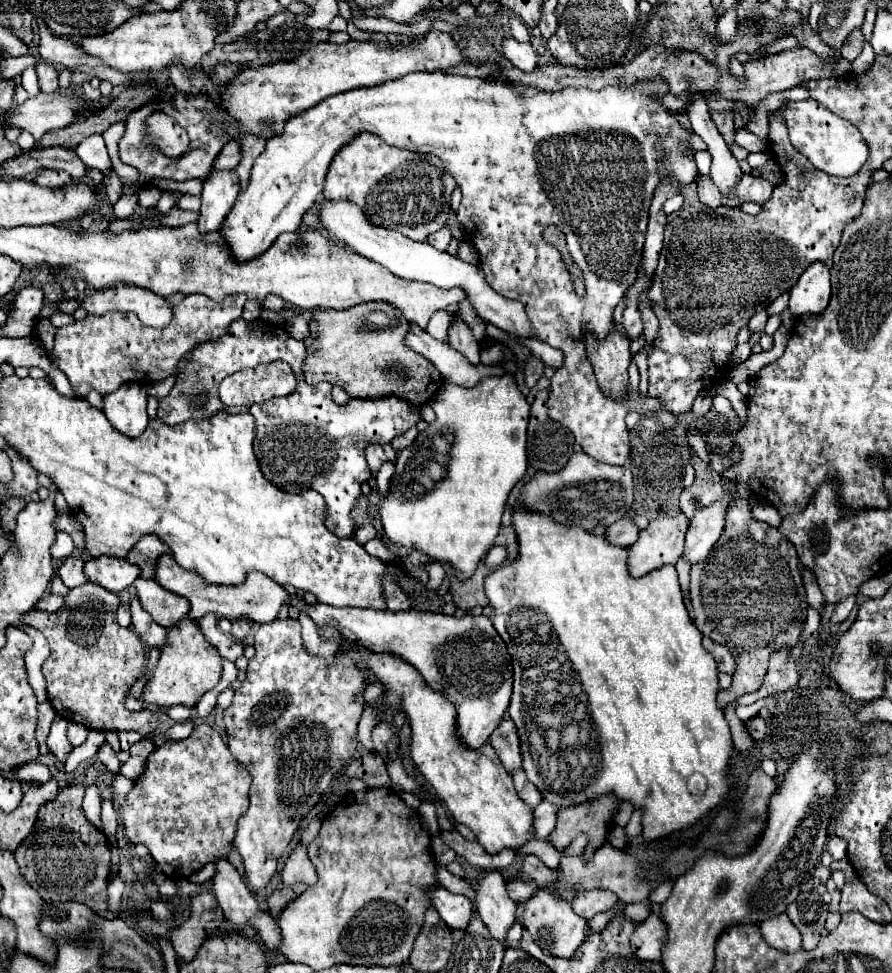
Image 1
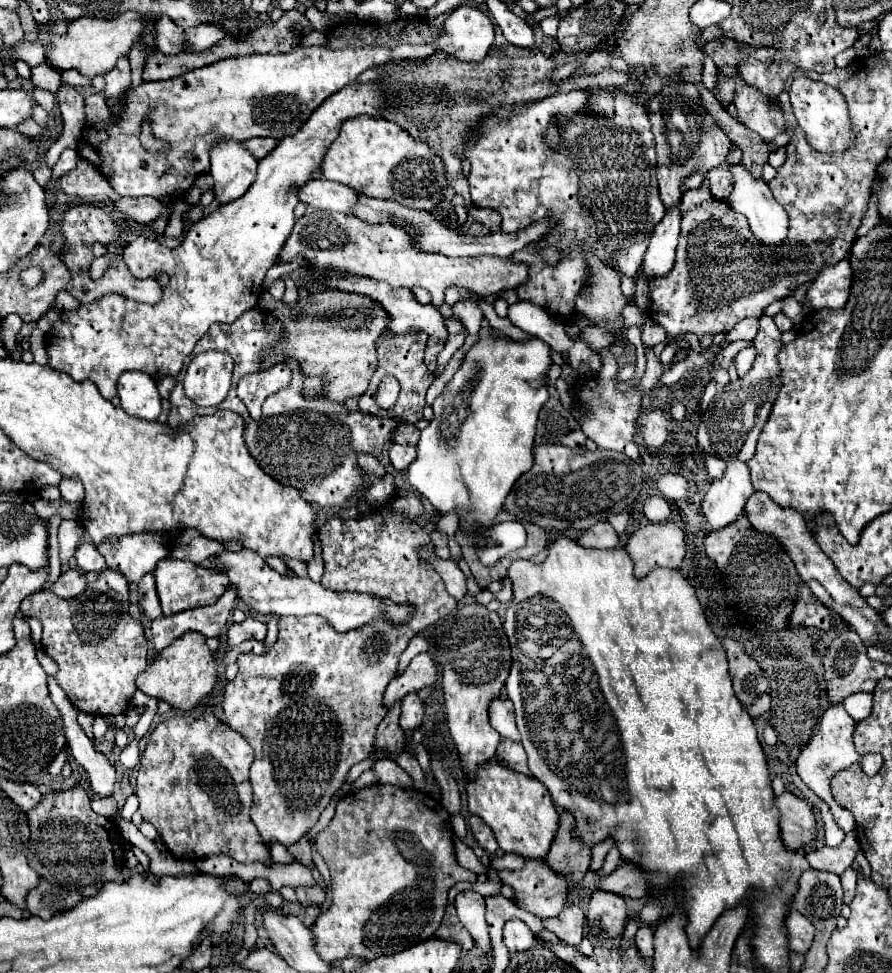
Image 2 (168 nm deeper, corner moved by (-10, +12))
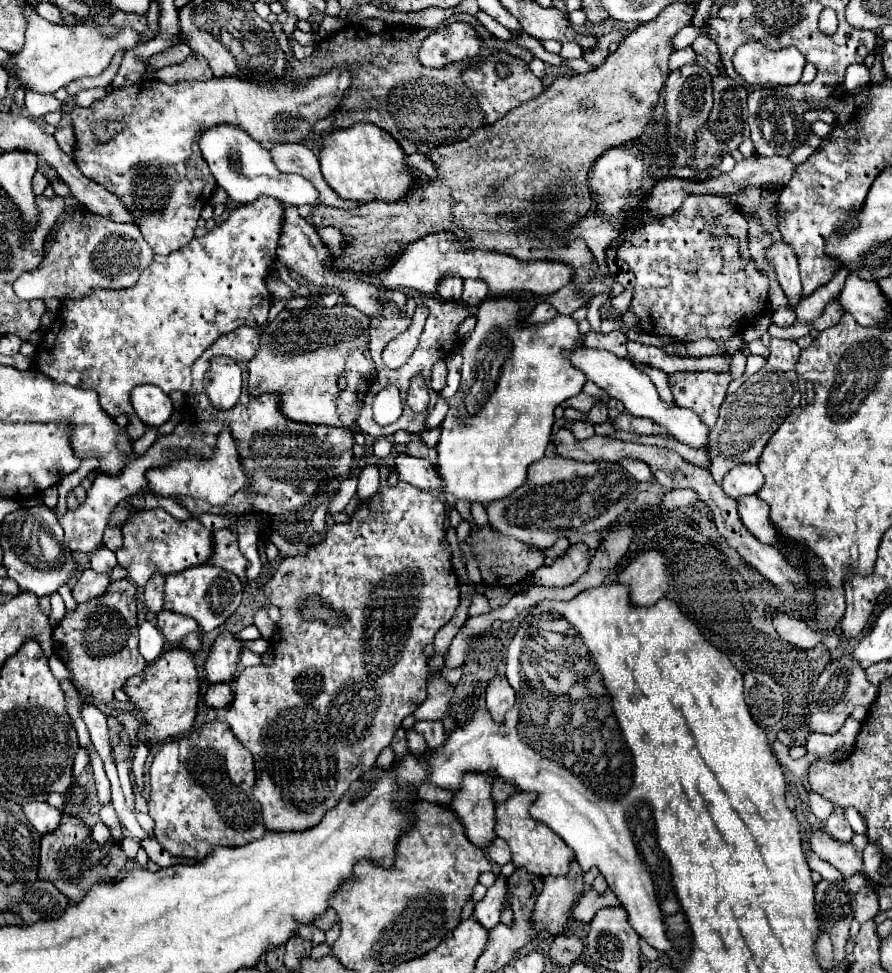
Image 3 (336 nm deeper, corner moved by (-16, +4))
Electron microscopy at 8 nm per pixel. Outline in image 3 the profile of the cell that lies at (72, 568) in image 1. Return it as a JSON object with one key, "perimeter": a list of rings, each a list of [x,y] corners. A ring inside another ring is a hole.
{"perimeter":[[[98,546],[92,554],[90,554],[90,568],[98,574],[110,572],[116,566],[116,554],[112,550],[108,550],[106,546]]]}

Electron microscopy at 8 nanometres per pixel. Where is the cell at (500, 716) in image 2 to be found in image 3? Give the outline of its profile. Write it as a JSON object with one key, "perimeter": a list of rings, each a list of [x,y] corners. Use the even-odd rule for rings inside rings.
{"perimeter":[[[504,676],[490,680],[486,688],[486,708],[496,722],[504,720],[504,714],[514,706],[514,688]]]}

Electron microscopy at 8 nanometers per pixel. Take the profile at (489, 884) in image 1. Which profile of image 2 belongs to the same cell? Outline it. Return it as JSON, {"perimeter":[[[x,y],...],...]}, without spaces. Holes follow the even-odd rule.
{"perimeter":[[[510,920],[504,926],[504,944],[510,954],[514,952],[526,952],[536,946],[536,938],[528,930],[528,926],[520,920]]]}

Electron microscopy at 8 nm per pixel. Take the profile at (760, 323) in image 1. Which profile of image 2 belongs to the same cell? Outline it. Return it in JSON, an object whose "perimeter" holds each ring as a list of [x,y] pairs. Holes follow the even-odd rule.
{"perimeter":[[[760,316],[760,330],[754,338],[754,348],[758,350],[758,358],[752,370],[740,376],[738,380],[732,380],[724,388],[718,388],[716,396],[704,410],[702,422],[698,424],[696,442],[706,454],[716,456],[724,462],[730,460],[748,462],[754,456],[756,442],[770,416],[774,398],[778,396],[778,388],[782,386],[782,378],[780,378],[782,370],[778,368],[778,358],[776,358],[782,348],[780,336],[782,332],[774,324],[774,320],[770,316]]]}

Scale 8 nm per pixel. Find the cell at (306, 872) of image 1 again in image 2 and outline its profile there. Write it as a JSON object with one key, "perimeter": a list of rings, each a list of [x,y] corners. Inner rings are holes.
{"perimeter":[[[312,886],[312,888],[296,888],[296,896],[300,904],[310,904],[310,906],[322,906],[326,896],[322,892],[320,886]]]}

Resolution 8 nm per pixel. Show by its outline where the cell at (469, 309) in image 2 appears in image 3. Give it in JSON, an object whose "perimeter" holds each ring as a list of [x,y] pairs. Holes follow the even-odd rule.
{"perimeter":[[[464,280],[464,292],[460,302],[464,306],[480,306],[486,300],[486,292],[484,292],[484,284],[480,284],[480,280]]]}

